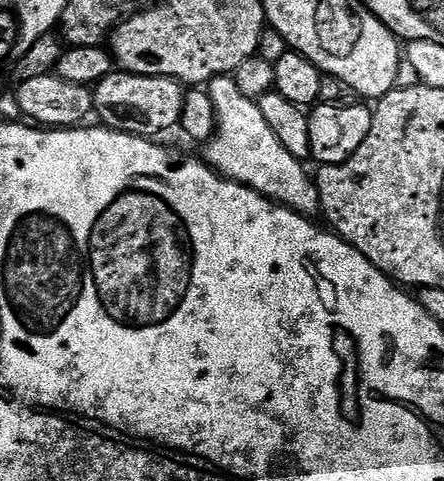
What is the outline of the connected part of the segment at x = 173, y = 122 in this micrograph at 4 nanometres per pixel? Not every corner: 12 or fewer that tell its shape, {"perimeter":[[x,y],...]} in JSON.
{"perimeter":[[114,71],[94,86],[109,129],[156,139],[179,126],[185,86]]}

